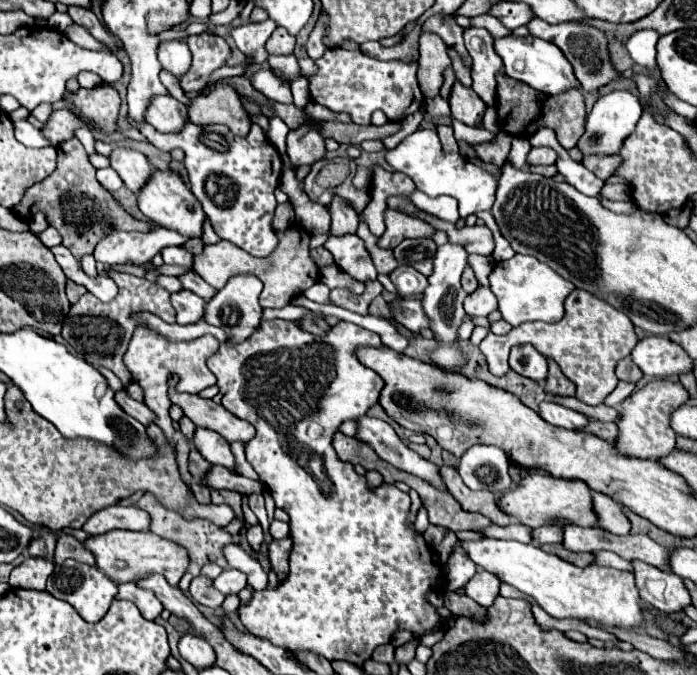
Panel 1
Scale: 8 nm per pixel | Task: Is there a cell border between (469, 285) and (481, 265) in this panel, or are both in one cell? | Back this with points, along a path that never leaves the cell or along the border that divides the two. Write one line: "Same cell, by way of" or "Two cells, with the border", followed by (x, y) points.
Two cells, with the border (468, 265), (473, 269), (475, 278), (477, 279), (478, 287)

